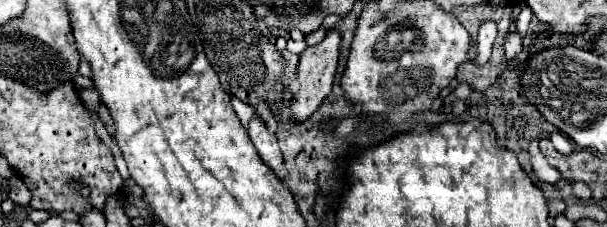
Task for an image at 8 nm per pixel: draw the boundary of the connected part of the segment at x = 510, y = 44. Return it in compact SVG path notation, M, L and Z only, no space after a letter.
M518 30L508 32L504 38L504 50L506 50L506 58L514 58L520 50L522 50L522 34Z

